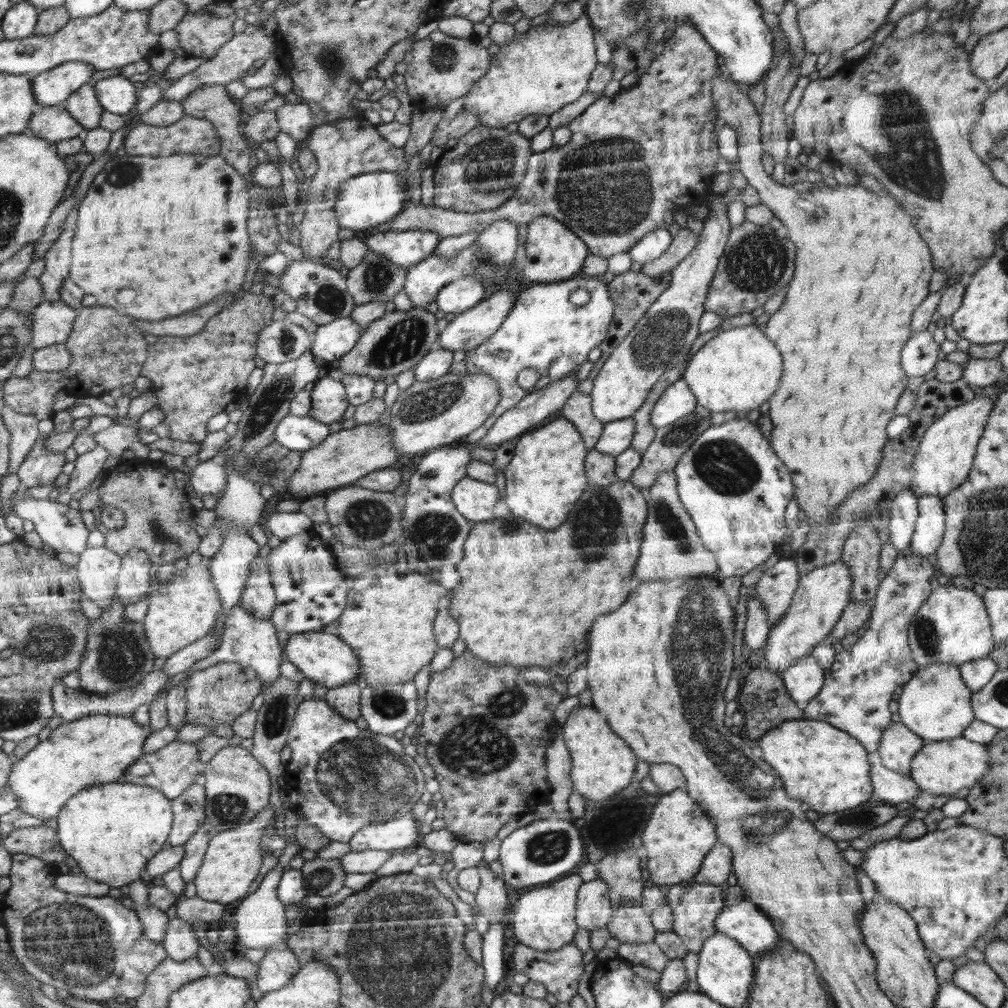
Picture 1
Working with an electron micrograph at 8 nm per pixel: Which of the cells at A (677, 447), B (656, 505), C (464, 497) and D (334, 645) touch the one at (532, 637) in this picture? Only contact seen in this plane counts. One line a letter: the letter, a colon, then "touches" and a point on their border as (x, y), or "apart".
A: touches (635, 485)
B: touches (635, 571)
C: touches (484, 520)
D: apart

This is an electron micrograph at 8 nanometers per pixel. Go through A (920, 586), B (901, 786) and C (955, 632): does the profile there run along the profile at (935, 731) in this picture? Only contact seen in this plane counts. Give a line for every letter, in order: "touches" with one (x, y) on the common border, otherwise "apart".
A: touches (912, 676)
B: apart
C: touches (939, 662)

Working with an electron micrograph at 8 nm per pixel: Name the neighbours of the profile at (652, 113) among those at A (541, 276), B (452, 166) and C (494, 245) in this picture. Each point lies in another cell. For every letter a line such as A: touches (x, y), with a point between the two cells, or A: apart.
A: touches (559, 221)
B: touches (489, 209)
C: touches (499, 219)

